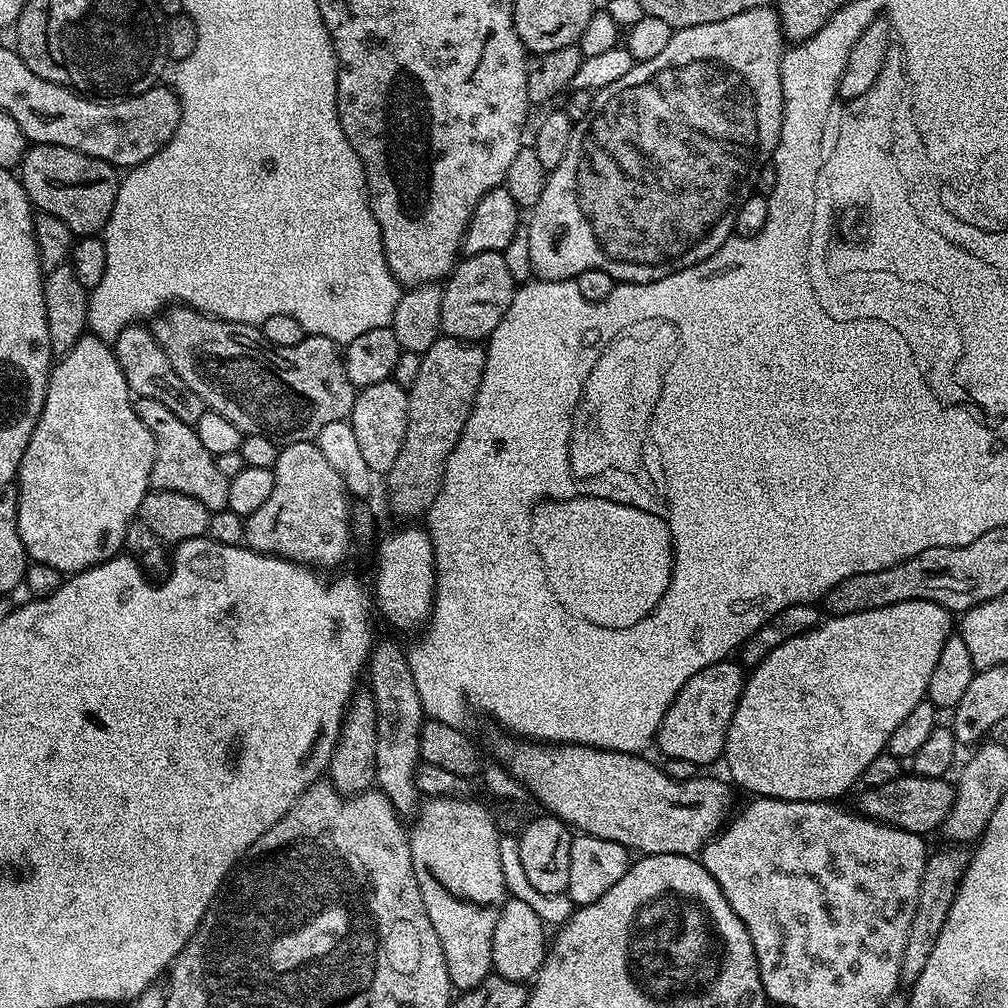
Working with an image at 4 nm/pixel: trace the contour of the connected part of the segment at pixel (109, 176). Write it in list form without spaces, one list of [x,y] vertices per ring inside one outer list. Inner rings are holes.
[[[32,144],[18,165],[18,179],[31,200],[33,209],[48,212],[54,218],[62,218],[62,222],[66,222],[68,229],[77,237],[95,236],[103,229],[113,209],[120,181],[117,169],[106,161],[53,144]]]

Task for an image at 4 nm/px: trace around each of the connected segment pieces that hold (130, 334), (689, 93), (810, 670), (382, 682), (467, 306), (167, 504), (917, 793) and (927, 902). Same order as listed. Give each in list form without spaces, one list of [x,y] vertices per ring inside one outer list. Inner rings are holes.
[[[140,322],[128,324],[114,341],[118,366],[122,366],[129,392],[133,397],[154,398],[162,402],[162,406],[168,407],[173,414],[178,414],[182,422],[195,426],[206,410],[202,398],[198,398],[198,394],[194,394],[194,390],[190,390],[190,386],[186,386],[182,378],[178,378],[178,374],[170,366],[170,358],[166,358],[162,346],[158,346],[151,327],[144,325],[143,328],[142,325]]]
[[[775,7],[755,8],[734,18],[722,22],[699,24],[673,31],[670,42],[648,61],[633,63],[630,74],[610,82],[610,86],[599,89],[593,95],[592,109],[587,120],[573,123],[570,134],[570,146],[562,162],[553,172],[548,173],[542,198],[538,198],[536,207],[531,209],[532,221],[527,221],[528,260],[532,263],[535,275],[542,280],[575,280],[586,270],[606,270],[612,279],[626,284],[654,282],[666,278],[678,270],[686,270],[702,262],[722,247],[733,235],[736,226],[736,211],[754,194],[753,177],[763,164],[769,163],[772,153],[778,146],[782,130],[784,99],[780,81],[780,58],[786,51],[786,37],[780,28],[780,13]]]
[[[911,600],[910,602],[894,602],[894,606],[882,606],[878,610],[866,610],[858,614],[846,614],[825,619],[816,627],[806,630],[806,634],[798,634],[778,650],[770,650],[766,658],[755,665],[747,673],[744,689],[740,695],[738,706],[734,710],[734,718],[728,727],[724,743],[723,759],[728,760],[728,772],[753,797],[769,800],[827,800],[835,801],[836,796],[851,790],[863,777],[866,766],[870,766],[873,758],[888,747],[890,734],[902,723],[902,718],[918,706],[928,695],[930,674],[934,674],[934,666],[938,663],[938,654],[942,654],[942,646],[946,646],[949,636],[954,632],[954,616],[947,608],[929,600]]]
[[[392,640],[375,645],[366,665],[366,684],[376,703],[376,729],[378,746],[376,755],[376,784],[379,791],[390,798],[400,814],[415,813],[422,800],[416,786],[416,770],[420,767],[420,735],[426,723],[424,707],[418,698],[418,686],[414,686],[414,674],[410,674],[405,649]]]
[[[487,252],[464,256],[457,263],[443,285],[440,323],[443,335],[452,336],[455,340],[487,341],[498,322],[502,322],[506,310],[510,310],[510,302],[518,287],[518,280],[512,277],[508,258],[502,252]]]
[[[149,491],[136,511],[136,519],[128,525],[126,548],[138,561],[141,568],[149,573],[159,568],[167,569],[170,564],[170,553],[183,540],[194,540],[203,537],[208,530],[210,513],[198,498],[190,498],[177,492]]]
[[[901,774],[894,782],[886,782],[881,788],[861,791],[859,811],[870,820],[879,820],[907,832],[929,834],[941,827],[954,806],[956,789],[944,778],[922,778],[915,774]]]
[[[944,846],[929,855],[926,866],[922,870],[922,886],[918,886],[918,906],[914,910],[914,922],[910,922],[908,945],[902,958],[900,979],[911,986],[918,974],[926,966],[930,958],[930,950],[934,950],[934,942],[938,942],[938,934],[942,934],[942,926],[950,914],[950,906],[956,897],[958,886],[962,882],[964,872],[968,868],[969,849],[964,846]]]

